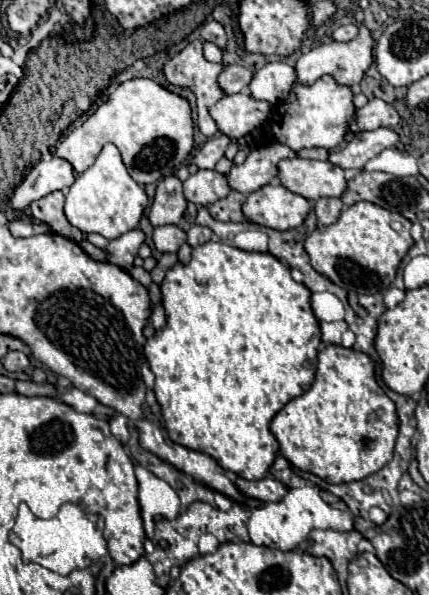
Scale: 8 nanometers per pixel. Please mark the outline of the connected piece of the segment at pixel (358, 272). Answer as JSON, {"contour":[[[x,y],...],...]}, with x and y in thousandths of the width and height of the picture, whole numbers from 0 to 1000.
{"contour":[[[832,339],[809,346],[781,376],[739,380],[716,397],[711,420],[725,430],[730,450],[772,474],[804,487],[828,484],[832,494],[879,494],[916,477],[930,440],[963,413],[953,387],[958,373],[930,356],[897,353],[865,339]]]}

